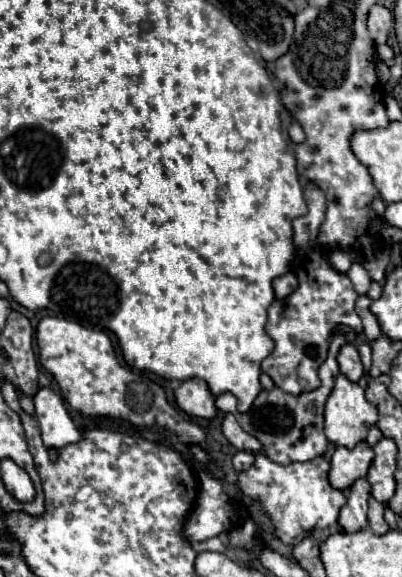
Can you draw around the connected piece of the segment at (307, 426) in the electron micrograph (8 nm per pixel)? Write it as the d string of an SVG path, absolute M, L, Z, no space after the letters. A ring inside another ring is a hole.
M338 325L334 331L334 335L330 337L330 349L328 349L328 359L324 361L324 367L320 369L320 377L322 377L322 385L314 391L308 393L300 393L300 395L290 395L286 391L282 391L280 387L274 387L270 391L262 391L252 409L248 413L238 413L236 411L236 399L234 395L220 395L216 399L216 405L220 411L224 413L232 413L238 421L240 427L246 433L252 433L260 443L262 443L262 451L276 463L290 463L290 461L310 461L312 457L320 457L326 453L328 449L328 439L324 435L324 403L334 387L334 375L338 373L338 363L336 363L336 355L342 343L354 341L356 333L347 326ZM344 333L350 333L350 337L344 337Z

